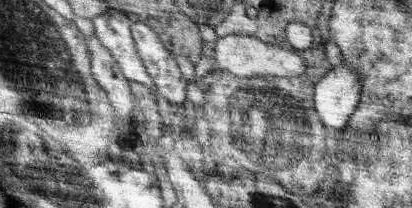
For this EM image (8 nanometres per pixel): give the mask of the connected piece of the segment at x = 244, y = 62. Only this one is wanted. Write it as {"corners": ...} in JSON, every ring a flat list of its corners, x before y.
{"corners":[[234,33,228,37,222,37,217,41,215,51,217,66,226,73,232,73,234,77,248,77,248,79,264,75,292,77,304,74,308,67,307,59,300,54,291,49,270,44,254,34]]}

